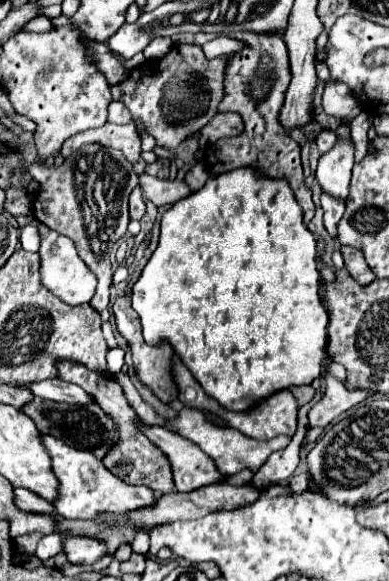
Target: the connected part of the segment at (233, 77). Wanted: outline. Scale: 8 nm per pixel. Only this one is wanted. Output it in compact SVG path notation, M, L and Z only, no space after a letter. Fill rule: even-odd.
M241 31L231 35L237 41L243 41L245 47L237 53L233 53L227 61L227 69L225 69L225 79L223 79L223 87L225 87L225 95L219 103L219 113L239 113L243 119L243 133L237 137L225 137L219 139L211 145L205 147L205 163L207 169L211 173L227 173L231 169L237 167L253 167L257 171L257 175L261 177L269 177L269 179L285 179L297 199L297 203L303 207L305 213L305 223L309 223L315 215L315 205L311 201L311 189L303 183L303 171L301 171L301 155L299 155L299 145L283 131L283 127L279 125L279 111L285 99L285 91L289 87L291 75L289 75L289 55L287 55L287 47L283 41L283 33L255 33L255 31ZM263 57L271 57L275 59L275 63L279 63L279 79L275 79L275 87L271 87L271 95L263 101L263 103L255 103L249 95L247 95L247 79L251 75L255 75L255 67L259 67L259 63L263 63Z

